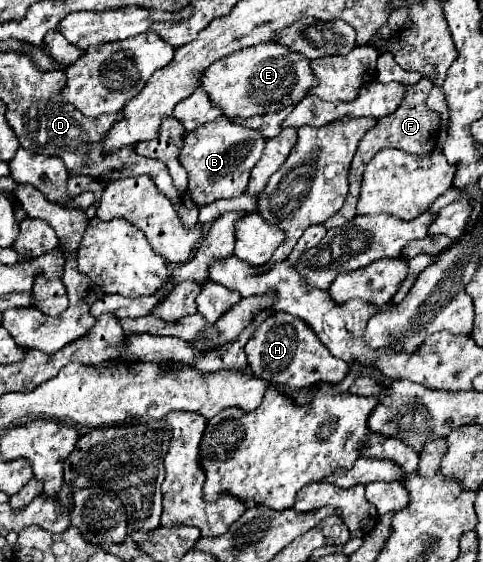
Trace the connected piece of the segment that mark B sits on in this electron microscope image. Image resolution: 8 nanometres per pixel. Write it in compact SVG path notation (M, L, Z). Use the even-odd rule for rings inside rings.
M220 117L208 125L200 125L190 131L182 147L182 165L188 171L188 193L192 201L202 207L218 199L238 197L246 191L250 171L260 161L266 139L252 129L242 129L240 125L230 123L226 117Z

